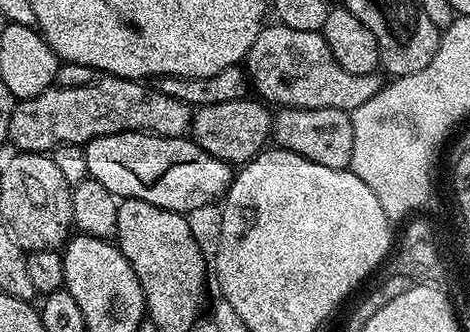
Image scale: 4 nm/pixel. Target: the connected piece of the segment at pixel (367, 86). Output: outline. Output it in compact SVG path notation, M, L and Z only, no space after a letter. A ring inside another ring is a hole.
M263 26L244 60L249 86L258 90L256 95L259 100L270 105L278 103L279 108L340 109L351 112L360 109L364 101L372 101L372 97L380 93L384 85L383 76L378 73L348 73L348 69L344 69L344 65L332 57L332 49L328 49L328 41L324 41L321 31L273 26Z

